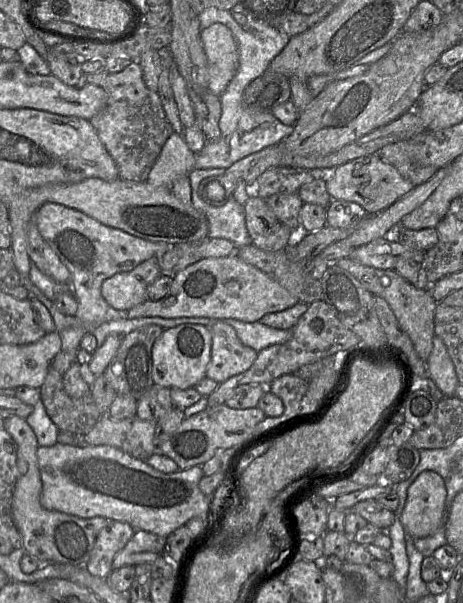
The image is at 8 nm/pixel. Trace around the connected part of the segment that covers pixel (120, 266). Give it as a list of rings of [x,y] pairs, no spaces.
[[[57,203],[43,204],[35,212],[35,222],[41,236],[58,255],[71,274],[70,284],[78,303],[78,309],[75,316],[80,321],[80,327],[70,327],[62,330],[59,334],[62,341],[61,350],[74,355],[76,358],[77,351],[80,348],[80,342],[85,334],[92,333],[96,327],[113,318],[116,314],[122,315],[122,313],[115,313],[103,298],[101,293],[102,283],[116,273],[129,272],[145,260],[153,256],[164,254],[171,249],[174,244],[150,242],[141,239],[120,229],[106,226],[79,210]]]

